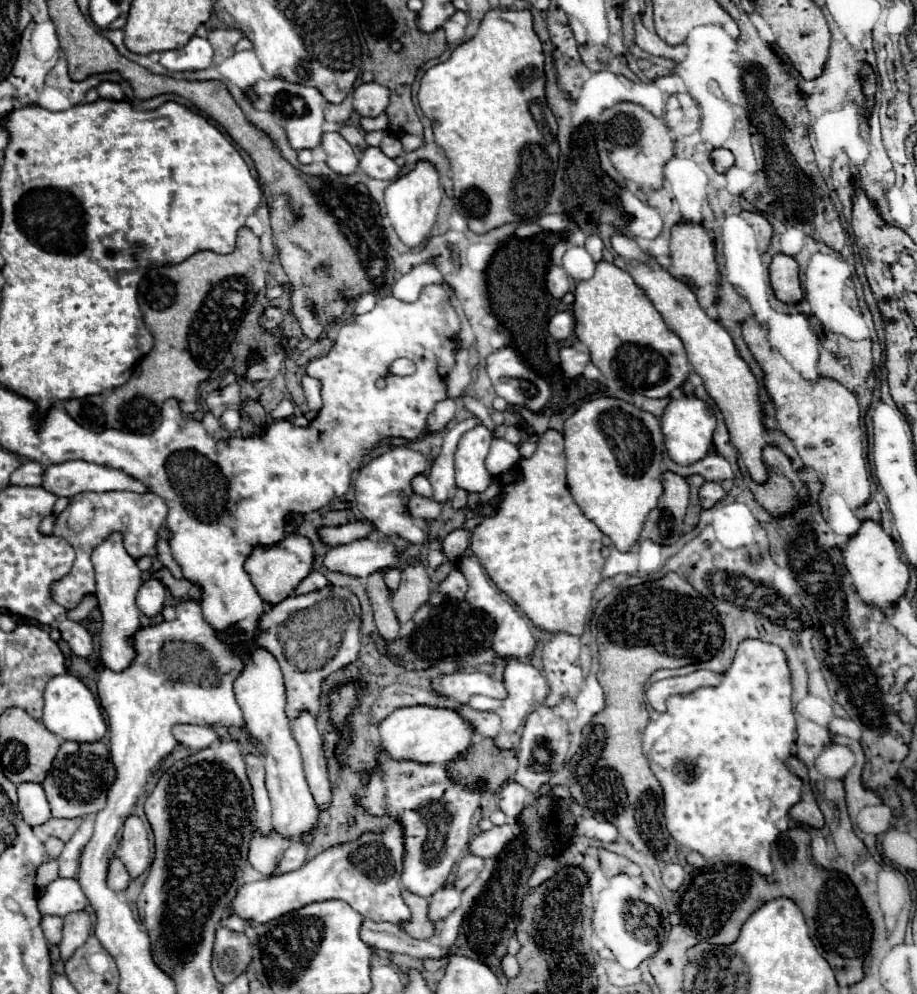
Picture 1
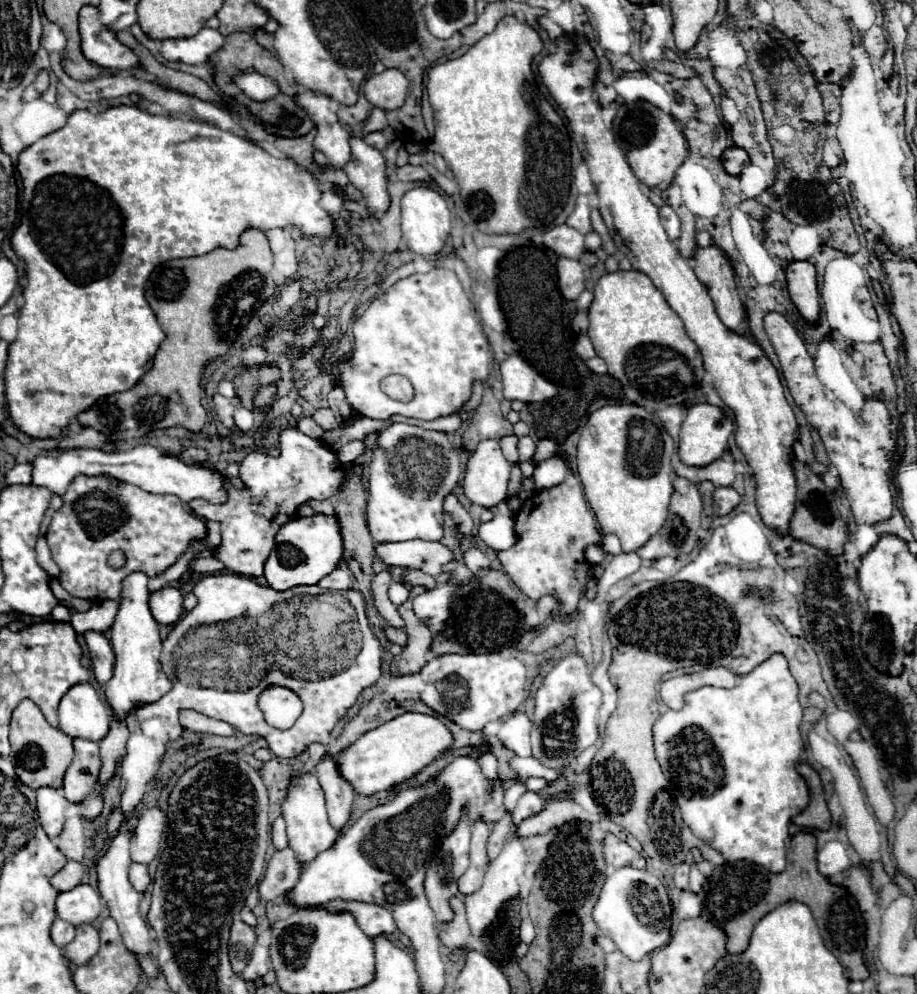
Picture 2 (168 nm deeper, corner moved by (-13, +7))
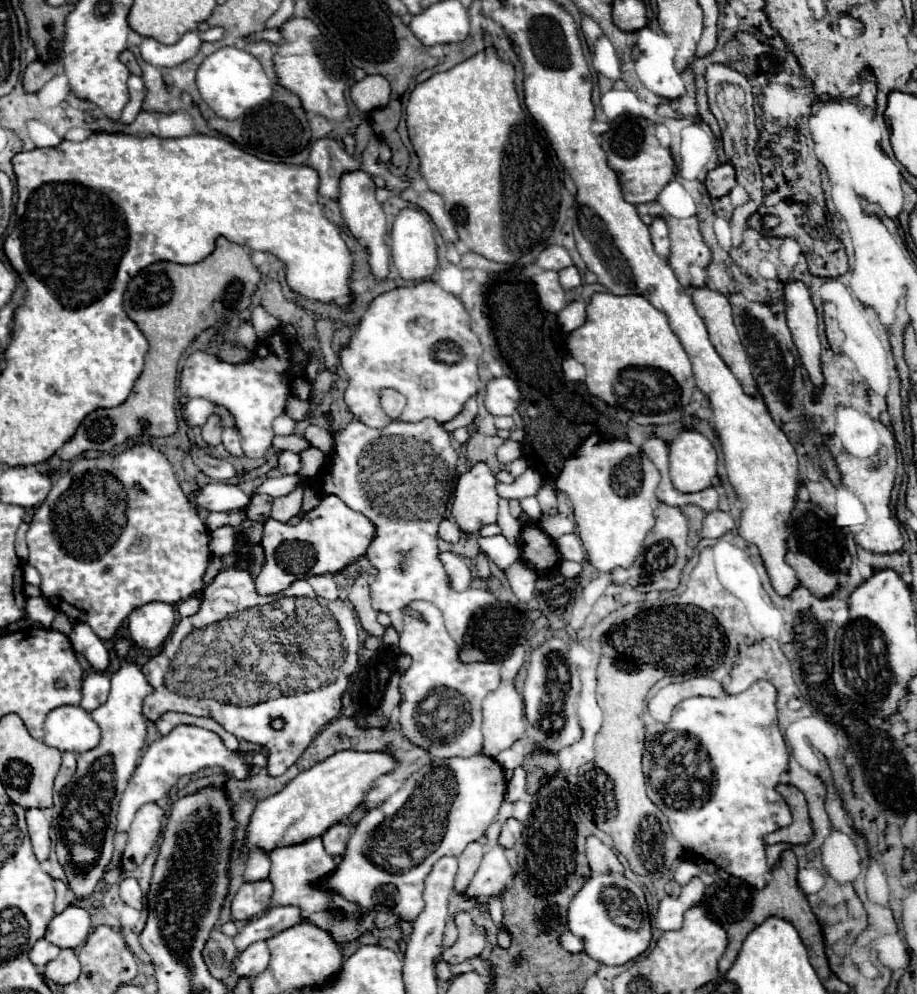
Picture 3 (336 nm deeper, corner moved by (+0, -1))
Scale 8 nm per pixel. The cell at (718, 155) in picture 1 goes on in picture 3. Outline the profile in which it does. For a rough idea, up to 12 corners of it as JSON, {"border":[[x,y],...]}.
{"border":[[720,164],[706,176],[710,198],[736,186],[734,168]]}

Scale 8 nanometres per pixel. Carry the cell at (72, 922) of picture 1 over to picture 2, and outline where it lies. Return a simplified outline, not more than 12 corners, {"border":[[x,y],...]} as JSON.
{"border":[[81,924],[65,956],[81,966],[99,950],[99,930]]}

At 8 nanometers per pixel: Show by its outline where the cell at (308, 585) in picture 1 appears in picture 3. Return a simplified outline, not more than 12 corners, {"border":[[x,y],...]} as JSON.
{"border":[[332,574],[310,576],[308,582],[320,598],[336,600]]}

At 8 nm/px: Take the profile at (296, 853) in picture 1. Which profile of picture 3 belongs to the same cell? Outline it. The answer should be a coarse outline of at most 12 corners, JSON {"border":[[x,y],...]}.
{"border":[[272,882],[242,884],[230,904],[232,920],[270,908]]}

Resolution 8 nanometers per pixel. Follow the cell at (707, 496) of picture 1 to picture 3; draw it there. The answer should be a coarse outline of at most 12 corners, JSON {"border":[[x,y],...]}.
{"border":[[710,512],[702,524],[704,538],[720,538],[734,528],[728,512]]}

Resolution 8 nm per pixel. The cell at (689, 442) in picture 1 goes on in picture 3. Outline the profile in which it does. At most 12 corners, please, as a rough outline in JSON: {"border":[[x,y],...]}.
{"border":[[696,430],[670,444],[670,480],[700,492],[716,478],[716,450]]}

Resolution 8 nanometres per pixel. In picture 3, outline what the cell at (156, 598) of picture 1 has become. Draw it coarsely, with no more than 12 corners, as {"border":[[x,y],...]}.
{"border":[[150,602],[128,618],[138,648],[156,650],[170,636],[176,614]]}

